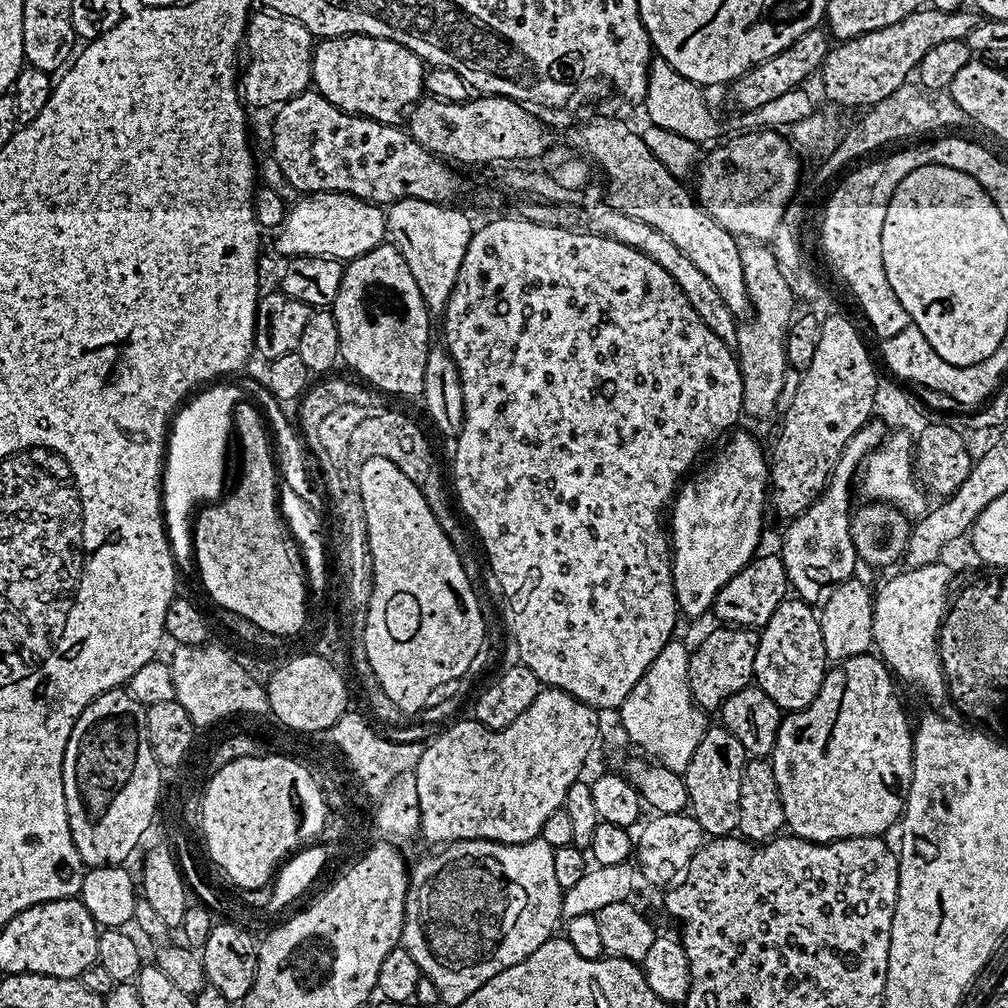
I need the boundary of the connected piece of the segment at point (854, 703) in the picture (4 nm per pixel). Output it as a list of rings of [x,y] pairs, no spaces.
[[[865,654],[841,660],[827,669],[820,692],[806,708],[792,710],[780,721],[778,738],[771,754],[774,782],[778,782],[778,794],[782,798],[784,823],[787,831],[793,836],[801,836],[803,840],[812,840],[816,844],[830,844],[834,840],[849,840],[855,836],[880,836],[892,823],[901,819],[904,805],[908,798],[908,787],[912,781],[912,738],[913,725],[908,725],[908,716],[896,697],[896,688],[892,685],[893,673],[887,664],[876,654]]]

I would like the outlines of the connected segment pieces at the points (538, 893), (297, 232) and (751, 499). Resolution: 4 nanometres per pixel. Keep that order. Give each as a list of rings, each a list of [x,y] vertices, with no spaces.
[[[539,838],[527,840],[521,844],[499,844],[493,840],[454,840],[443,845],[442,852],[444,852],[444,856],[424,856],[416,865],[414,863],[411,865],[400,944],[408,951],[410,958],[414,958],[414,962],[418,962],[421,977],[434,982],[440,995],[439,1003],[459,1006],[463,1000],[470,998],[470,994],[474,994],[474,990],[478,990],[478,986],[490,982],[490,978],[494,978],[494,974],[522,962],[527,956],[534,954],[534,950],[538,950],[538,946],[553,939],[555,932],[552,931],[555,930],[556,923],[560,924],[562,920],[562,890],[558,886],[558,877],[554,874],[554,850],[546,841]]]
[[[313,192],[289,207],[275,236],[276,248],[284,258],[325,256],[347,262],[385,243],[386,212],[379,204],[345,192]]]
[[[739,432],[709,472],[681,483],[670,505],[672,581],[676,606],[683,615],[707,613],[718,590],[758,552],[756,547],[764,532],[764,507],[770,504],[770,460],[754,437]]]

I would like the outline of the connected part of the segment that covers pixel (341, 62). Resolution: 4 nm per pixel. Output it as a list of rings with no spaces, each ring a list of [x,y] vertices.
[[[330,36],[315,45],[312,54],[312,84],[336,108],[353,116],[365,116],[383,124],[399,125],[406,113],[425,95],[426,65],[409,48],[377,36]]]

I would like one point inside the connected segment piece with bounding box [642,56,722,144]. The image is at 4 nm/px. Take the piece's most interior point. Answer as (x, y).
(672, 102)

